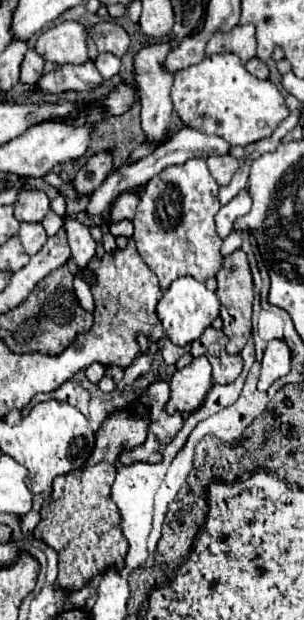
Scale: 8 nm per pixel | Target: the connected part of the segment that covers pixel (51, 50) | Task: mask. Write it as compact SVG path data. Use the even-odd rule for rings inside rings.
M78 22L48 28L36 42L36 52L54 64L84 64L88 60L88 30Z

